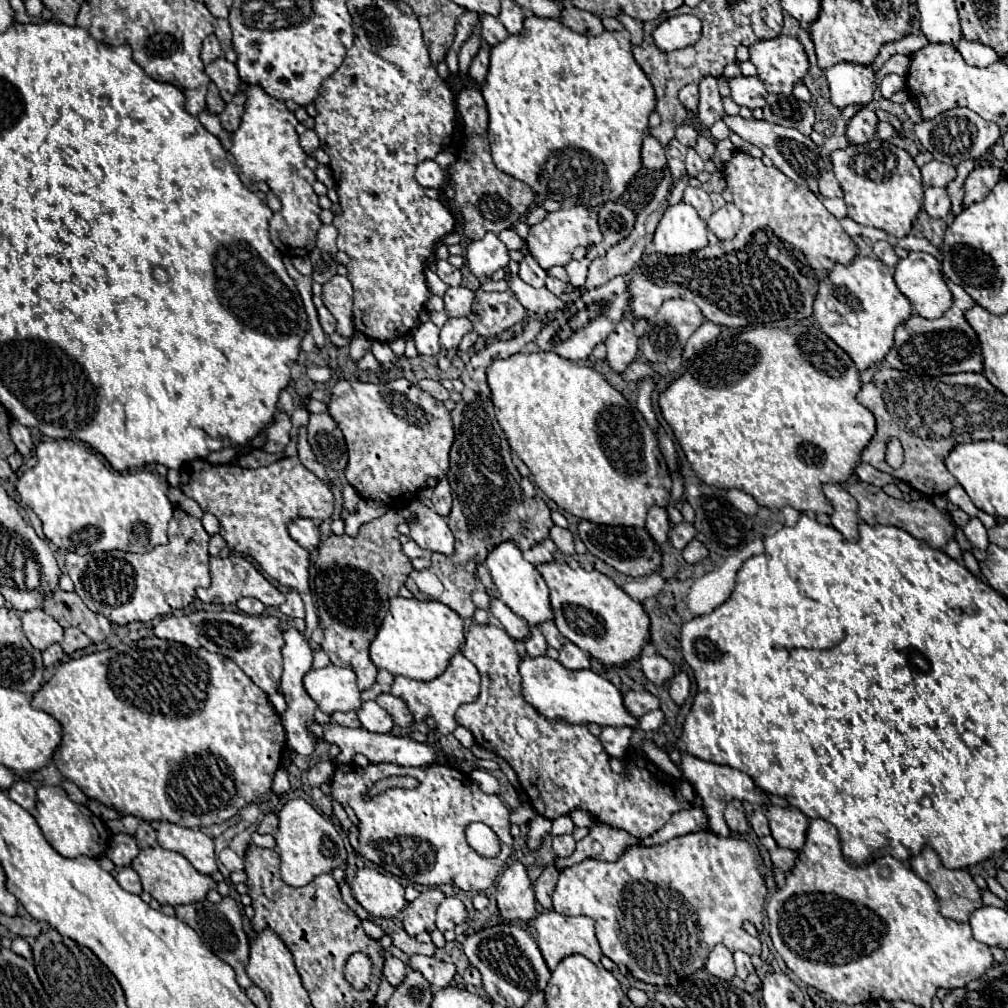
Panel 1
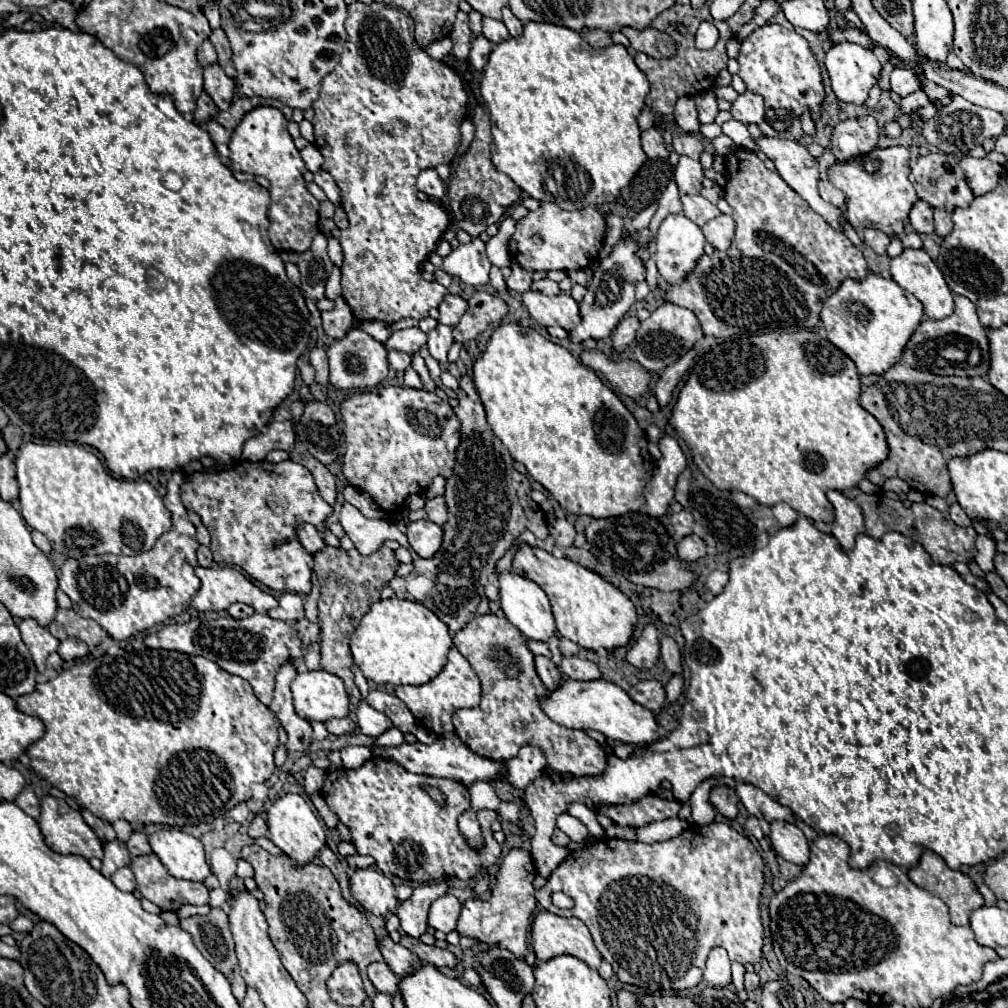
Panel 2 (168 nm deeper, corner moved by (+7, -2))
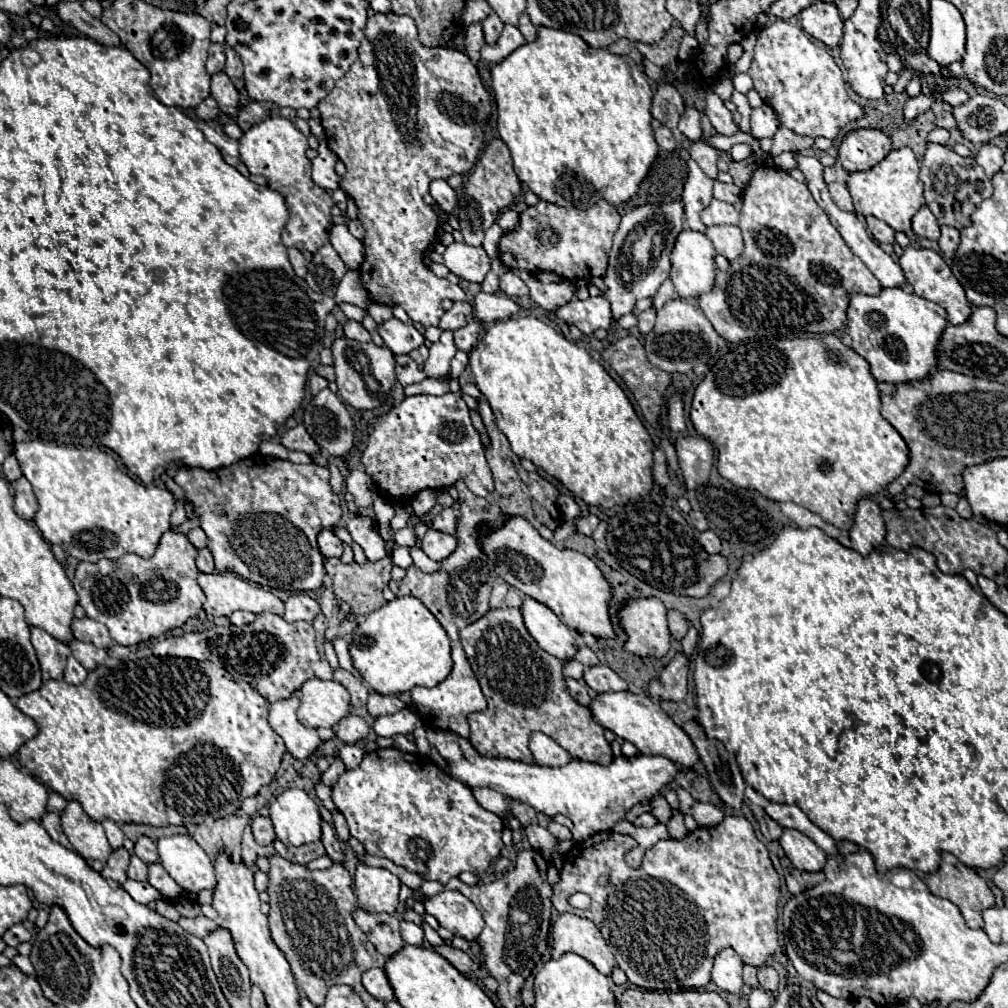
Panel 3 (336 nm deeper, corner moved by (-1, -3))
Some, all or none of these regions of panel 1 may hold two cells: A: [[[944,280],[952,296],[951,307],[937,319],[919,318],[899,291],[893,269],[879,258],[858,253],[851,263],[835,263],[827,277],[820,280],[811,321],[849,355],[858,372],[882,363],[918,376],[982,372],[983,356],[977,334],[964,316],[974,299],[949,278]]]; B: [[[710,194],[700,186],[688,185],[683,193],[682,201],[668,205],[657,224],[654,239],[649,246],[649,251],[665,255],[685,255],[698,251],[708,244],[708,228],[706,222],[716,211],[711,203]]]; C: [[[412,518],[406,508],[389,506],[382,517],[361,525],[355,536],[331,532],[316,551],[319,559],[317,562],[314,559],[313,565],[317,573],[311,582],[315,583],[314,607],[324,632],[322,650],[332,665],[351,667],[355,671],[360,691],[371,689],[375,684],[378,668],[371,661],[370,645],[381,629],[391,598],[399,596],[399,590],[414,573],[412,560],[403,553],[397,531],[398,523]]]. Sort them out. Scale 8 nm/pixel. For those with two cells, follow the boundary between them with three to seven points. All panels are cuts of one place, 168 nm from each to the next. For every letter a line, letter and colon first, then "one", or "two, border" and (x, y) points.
A: two, border (913, 314), (895, 328), (893, 341), (890, 349), (882, 359), (883, 362)
B: two, border (682, 200), (688, 202), (706, 221)
C: one

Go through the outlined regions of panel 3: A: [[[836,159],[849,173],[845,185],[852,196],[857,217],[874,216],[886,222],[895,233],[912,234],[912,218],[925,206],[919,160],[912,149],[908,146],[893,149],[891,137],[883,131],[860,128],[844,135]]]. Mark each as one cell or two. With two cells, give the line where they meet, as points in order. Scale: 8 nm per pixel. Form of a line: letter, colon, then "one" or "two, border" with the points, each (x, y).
A: two, border (893, 149), (869, 168), (849, 173)

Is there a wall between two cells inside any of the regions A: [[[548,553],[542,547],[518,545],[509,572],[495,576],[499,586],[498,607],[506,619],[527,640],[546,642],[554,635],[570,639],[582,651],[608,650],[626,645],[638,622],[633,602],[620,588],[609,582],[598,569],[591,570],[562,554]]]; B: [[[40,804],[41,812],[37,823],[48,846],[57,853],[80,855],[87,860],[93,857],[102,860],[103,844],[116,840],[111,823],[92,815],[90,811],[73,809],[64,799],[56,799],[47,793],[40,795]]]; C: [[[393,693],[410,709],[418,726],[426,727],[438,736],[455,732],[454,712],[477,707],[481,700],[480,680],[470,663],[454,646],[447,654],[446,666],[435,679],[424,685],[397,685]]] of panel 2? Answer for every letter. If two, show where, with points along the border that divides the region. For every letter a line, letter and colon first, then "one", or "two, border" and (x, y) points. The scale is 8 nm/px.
A: two, border (509, 572), (512, 571), (515, 574), (520, 574), (532, 580), (547, 596), (557, 633)
B: two, border (81, 810), (83, 820), (103, 843)
C: one

